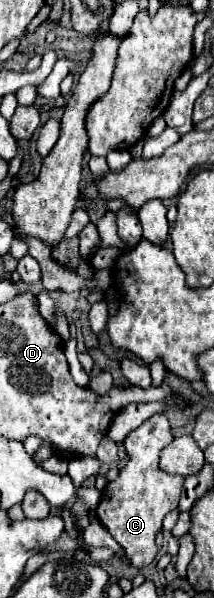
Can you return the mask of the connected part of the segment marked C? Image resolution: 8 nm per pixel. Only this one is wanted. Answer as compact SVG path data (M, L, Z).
M154 414L142 426L132 430L124 440L128 464L120 470L114 482L108 482L108 486L102 492L102 500L96 508L96 518L106 526L112 538L126 550L126 556L132 560L132 566L136 568L146 568L156 560L158 554L154 542L156 532L162 528L164 516L174 508L178 508L184 478L170 476L162 472L158 466L162 448L168 446L172 440L174 434L164 414Z

